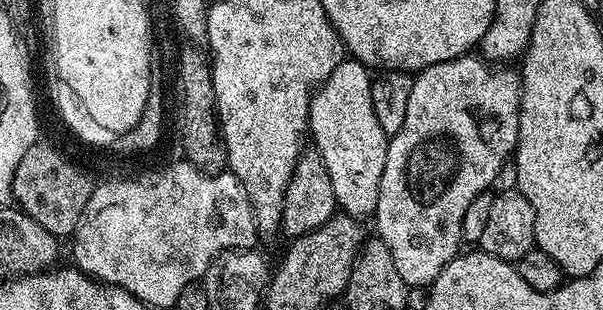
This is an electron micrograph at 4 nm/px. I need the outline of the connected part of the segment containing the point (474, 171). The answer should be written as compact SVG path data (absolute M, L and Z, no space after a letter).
M465 55L455 57L442 63L434 63L430 67L419 70L413 76L414 88L410 91L410 100L406 106L406 119L402 122L402 131L391 134L388 150L386 151L386 167L382 171L378 203L374 214L379 240L390 247L390 255L394 255L394 267L398 267L398 275L410 287L428 287L438 279L438 275L462 249L462 215L466 215L466 207L478 199L478 195L489 192L504 164L509 164L510 158L515 154L520 130L520 74L515 68L501 67L496 63L489 63L480 55Z

